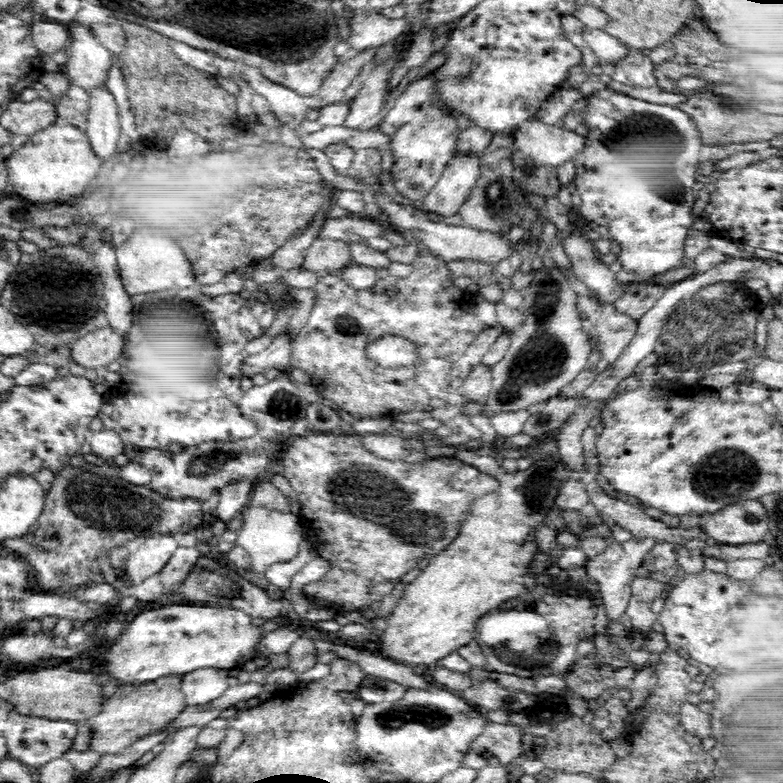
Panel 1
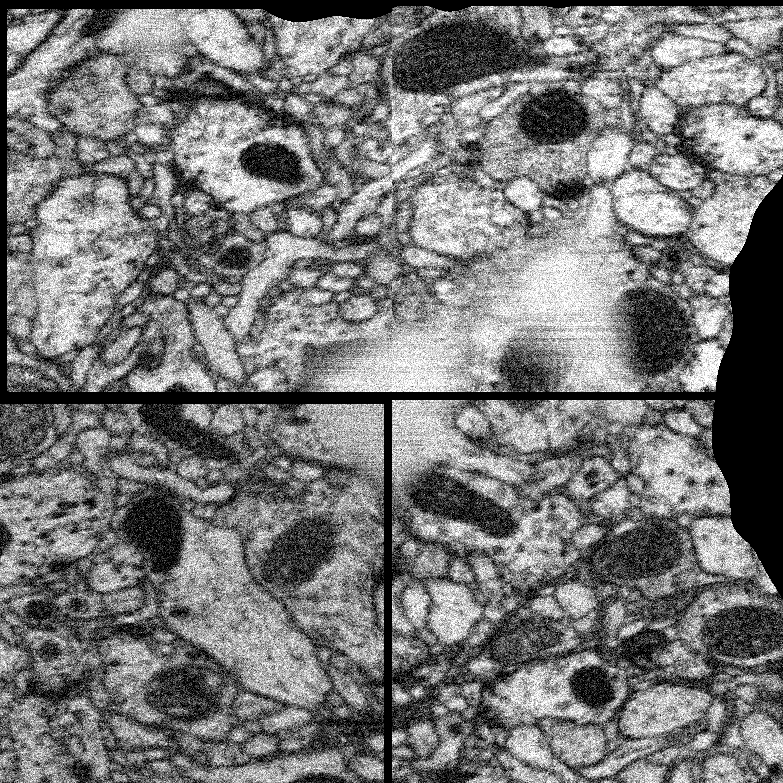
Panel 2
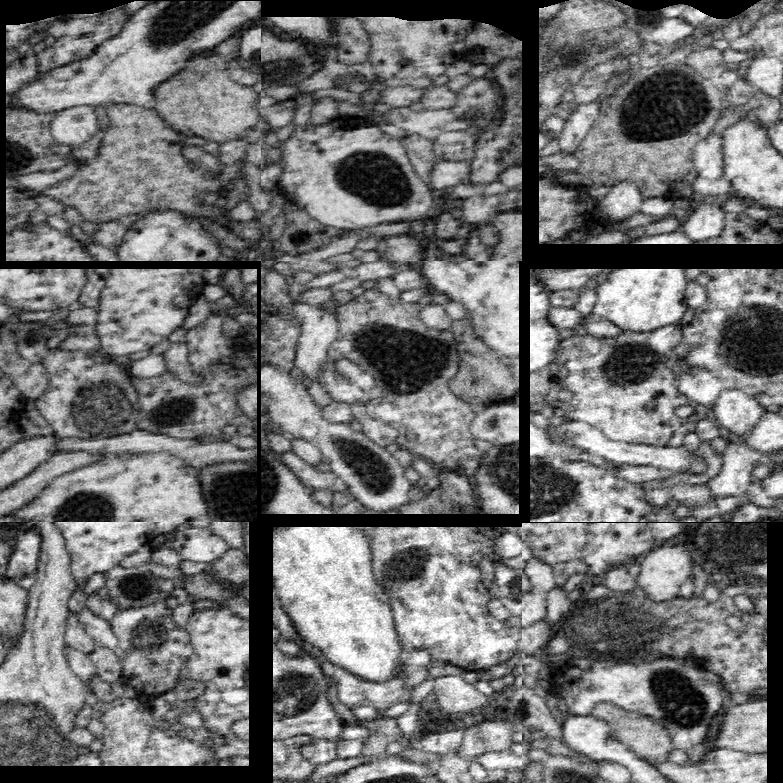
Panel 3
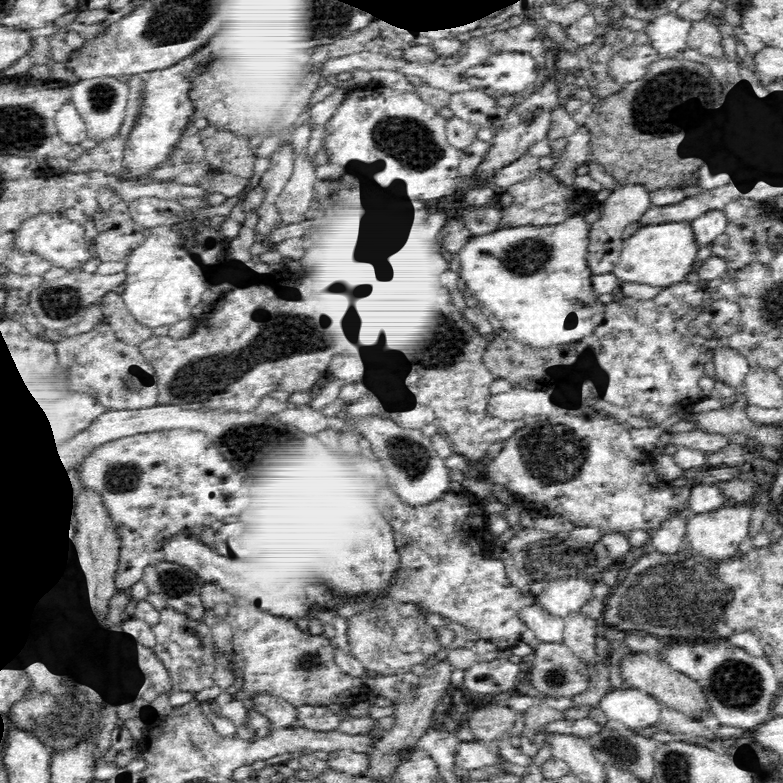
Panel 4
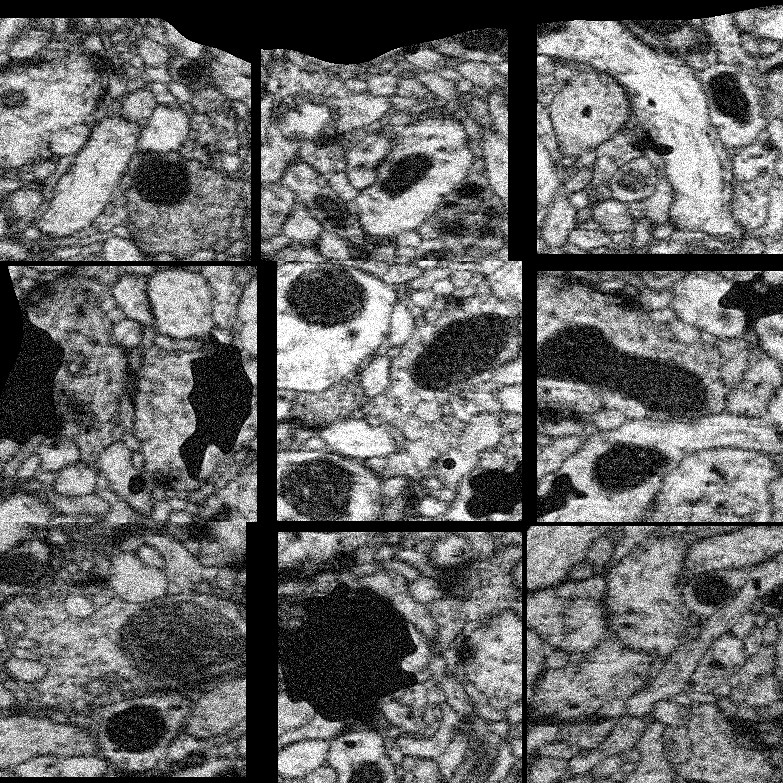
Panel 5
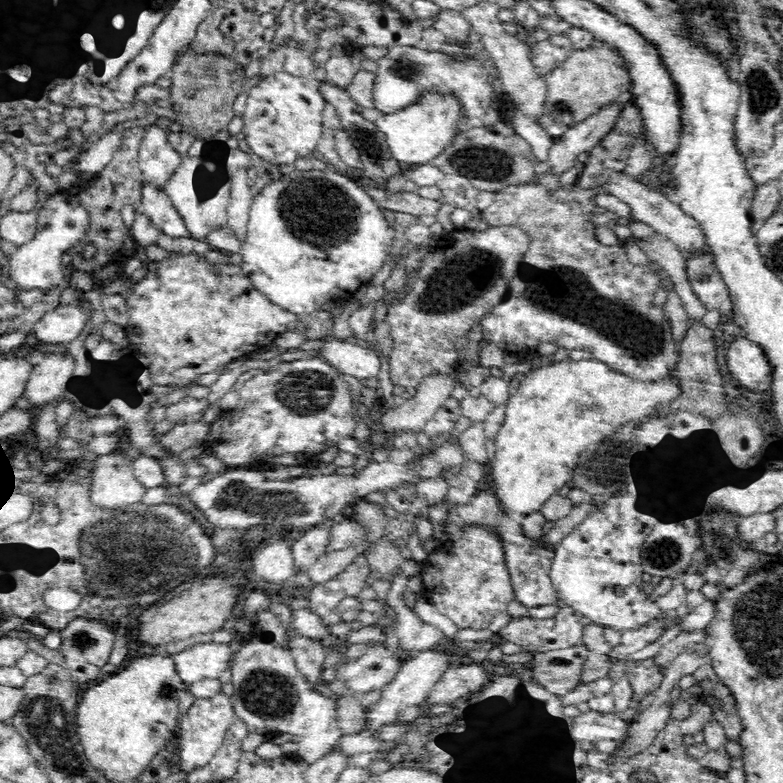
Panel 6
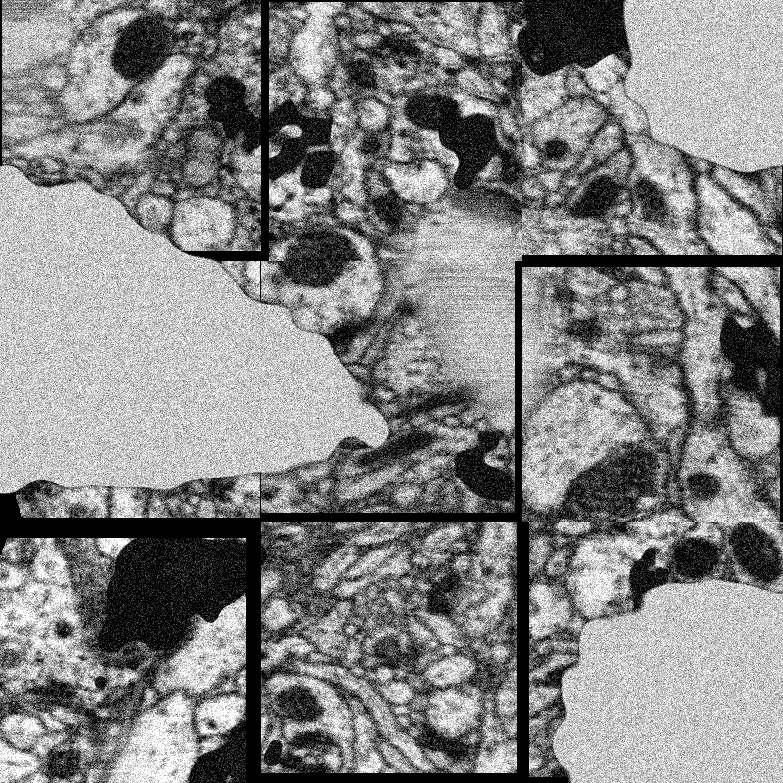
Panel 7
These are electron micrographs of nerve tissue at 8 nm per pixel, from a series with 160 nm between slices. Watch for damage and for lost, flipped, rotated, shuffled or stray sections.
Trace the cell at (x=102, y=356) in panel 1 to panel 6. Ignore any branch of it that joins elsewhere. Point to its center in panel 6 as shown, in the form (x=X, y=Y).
(x=47, y=380)

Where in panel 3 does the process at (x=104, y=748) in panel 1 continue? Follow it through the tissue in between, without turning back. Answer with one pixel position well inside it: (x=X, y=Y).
(x=643, y=735)

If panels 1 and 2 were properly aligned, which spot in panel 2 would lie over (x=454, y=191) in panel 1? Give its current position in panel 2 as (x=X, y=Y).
(x=270, y=236)

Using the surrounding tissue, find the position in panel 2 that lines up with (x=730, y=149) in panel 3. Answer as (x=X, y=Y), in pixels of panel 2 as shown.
(x=617, y=170)

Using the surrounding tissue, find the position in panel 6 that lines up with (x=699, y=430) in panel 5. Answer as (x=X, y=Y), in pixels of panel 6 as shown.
(x=658, y=379)

